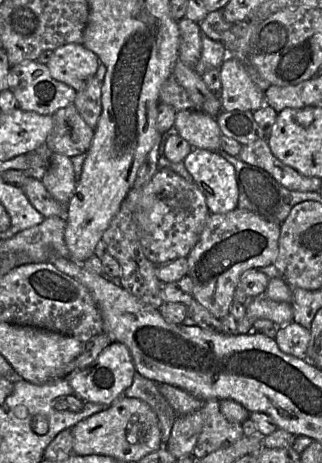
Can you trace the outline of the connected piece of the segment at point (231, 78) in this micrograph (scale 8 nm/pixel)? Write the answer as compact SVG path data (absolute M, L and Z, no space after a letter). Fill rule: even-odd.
M226 58L220 68L221 88L218 97L223 111L256 111L265 105L264 92L251 80L245 66L235 58Z

